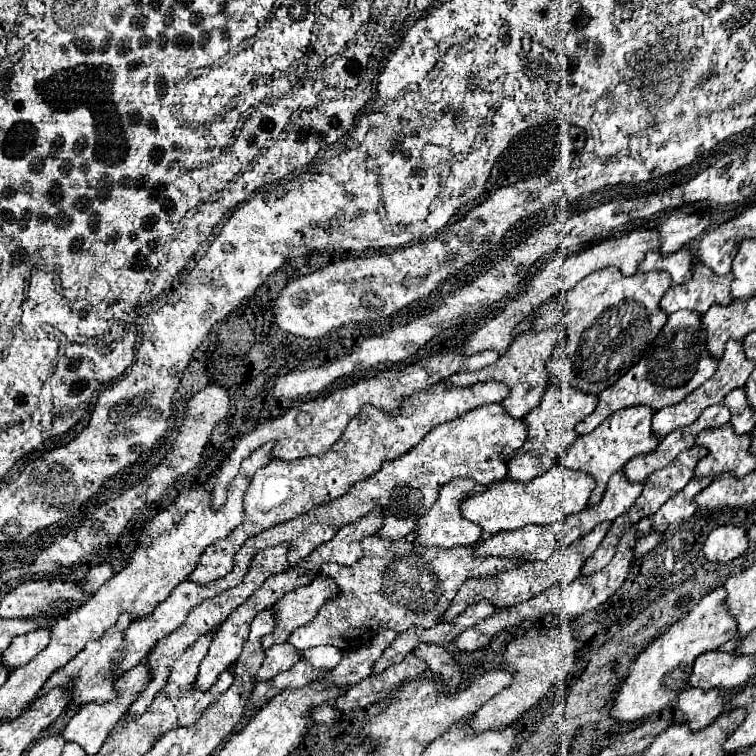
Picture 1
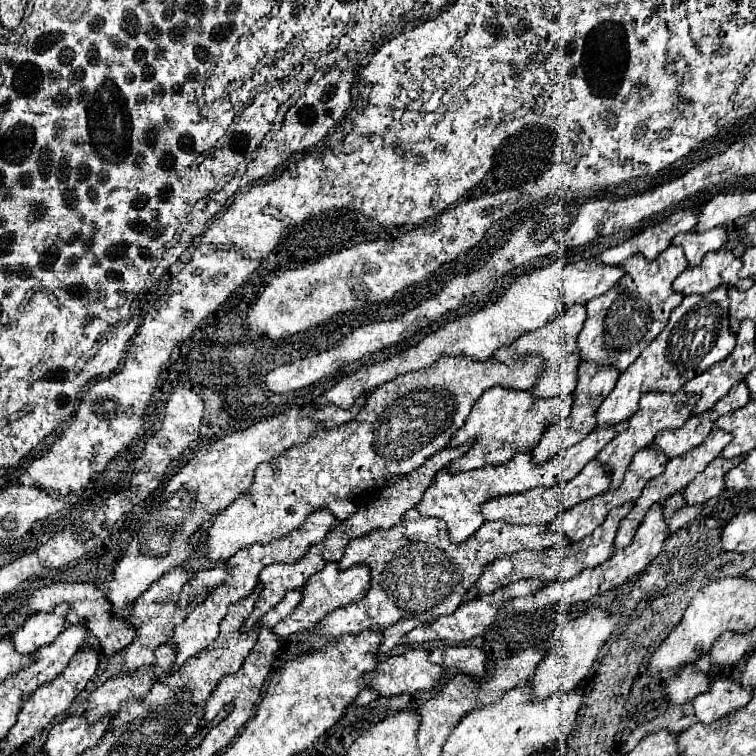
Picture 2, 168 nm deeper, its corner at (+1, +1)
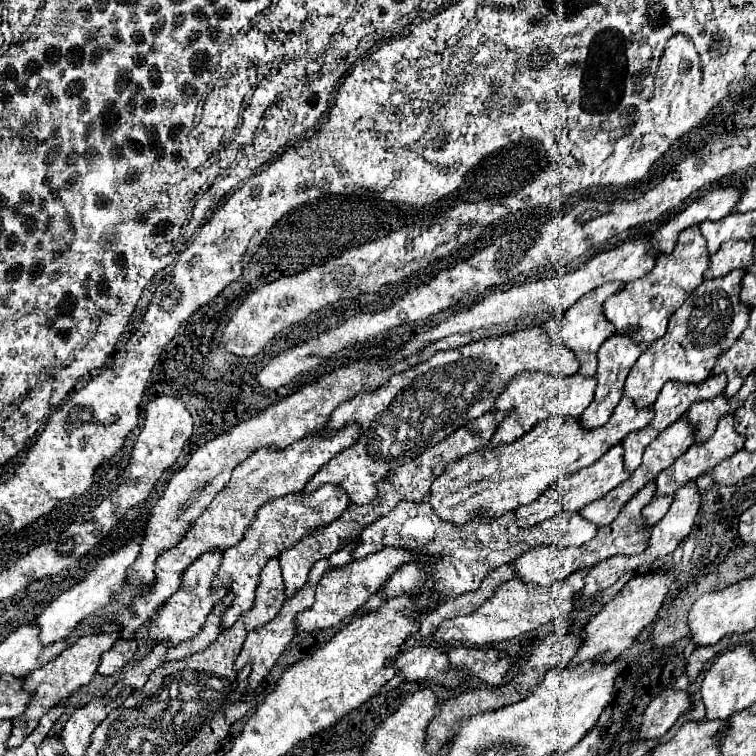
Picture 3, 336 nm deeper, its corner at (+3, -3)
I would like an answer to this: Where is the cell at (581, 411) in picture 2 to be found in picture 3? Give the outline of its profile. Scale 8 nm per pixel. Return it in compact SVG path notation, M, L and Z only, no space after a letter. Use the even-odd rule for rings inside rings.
M612 335L608 337L606 343L602 343L600 351L598 351L598 373L596 373L596 379L598 379L598 387L596 387L596 395L594 395L594 401L588 405L588 409L580 415L580 421L584 427L600 427L604 425L610 415L614 413L616 405L620 403L622 395L624 395L624 381L626 381L626 375L628 371L632 369L632 365L636 363L636 359L642 355L642 349L638 347L638 343L630 337L630 335Z

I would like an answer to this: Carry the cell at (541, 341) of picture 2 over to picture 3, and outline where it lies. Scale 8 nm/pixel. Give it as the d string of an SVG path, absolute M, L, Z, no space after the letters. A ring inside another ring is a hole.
M614 281L614 283L606 283L602 287L598 287L596 291L590 291L588 295L584 295L584 299L580 299L578 303L574 303L570 307L570 311L566 313L566 317L562 321L548 321L544 325L544 329L552 335L552 339L560 341L560 343L566 343L580 359L580 375L594 375L596 373L596 365L598 365L598 359L596 359L596 353L600 349L600 345L614 335L616 327L604 317L604 311L602 311L602 305L604 301L610 297L610 295L616 295L620 289L624 289L626 283L622 281Z

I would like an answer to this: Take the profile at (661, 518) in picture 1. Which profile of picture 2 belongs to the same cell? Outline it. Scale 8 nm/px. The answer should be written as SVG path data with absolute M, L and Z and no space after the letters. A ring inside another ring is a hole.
M716 457L702 473L696 475L696 479L682 491L684 503L686 505L702 505L714 497L718 497L718 493L724 489L722 477L726 471L734 469L744 457L738 459L724 459L724 457Z

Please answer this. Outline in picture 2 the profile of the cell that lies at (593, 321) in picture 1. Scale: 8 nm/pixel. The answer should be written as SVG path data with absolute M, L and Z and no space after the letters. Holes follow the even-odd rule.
M668 247L662 251L654 261L644 261L642 255L632 255L626 261L622 261L622 279L608 289L604 295L598 295L586 303L586 323L584 329L578 335L578 347L580 347L580 361L602 365L602 367L614 367L616 371L628 369L638 355L656 339L656 335L666 327L670 313L678 303L682 301L682 295L672 291L672 281L688 267L682 247Z

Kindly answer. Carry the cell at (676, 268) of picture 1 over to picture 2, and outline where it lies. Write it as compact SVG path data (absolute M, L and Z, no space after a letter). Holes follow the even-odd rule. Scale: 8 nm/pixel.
M716 227L714 231L708 231L708 233L682 233L682 235L676 235L670 245L680 245L684 249L684 255L686 255L686 261L690 263L690 267L696 267L708 251L720 249L720 245L724 241L726 241L726 229Z

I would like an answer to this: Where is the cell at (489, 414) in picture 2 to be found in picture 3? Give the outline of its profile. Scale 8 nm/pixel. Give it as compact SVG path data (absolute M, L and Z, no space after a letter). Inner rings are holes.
M526 371L512 379L512 383L506 387L506 391L496 399L494 409L508 411L508 415L502 419L502 423L496 427L496 433L490 439L490 445L502 445L516 441L526 431L530 431L536 423L548 419L550 415L564 415L564 417L580 417L582 411L592 403L596 391L596 377L582 377L582 375L570 375L570 377L558 377L548 375L542 371Z

